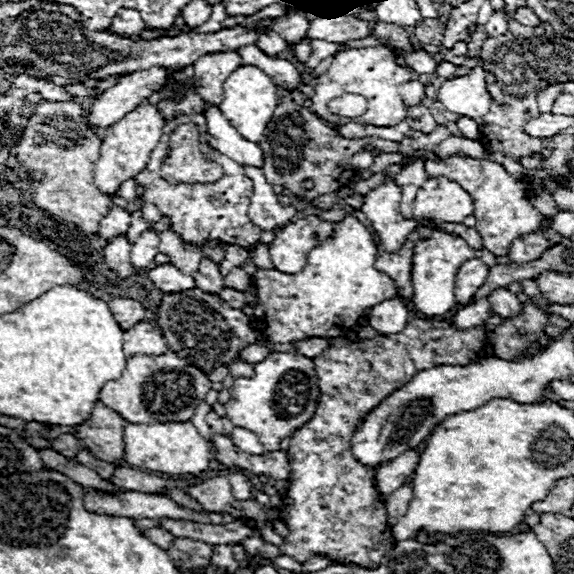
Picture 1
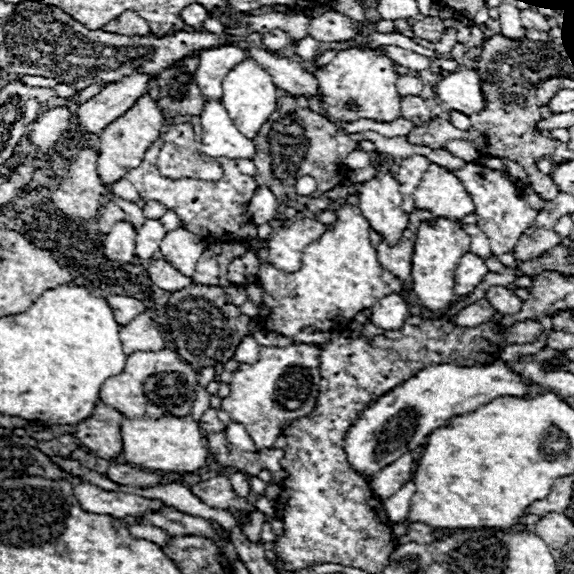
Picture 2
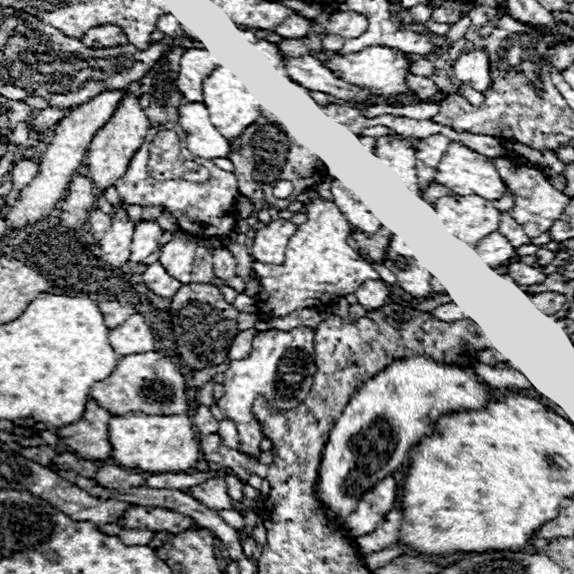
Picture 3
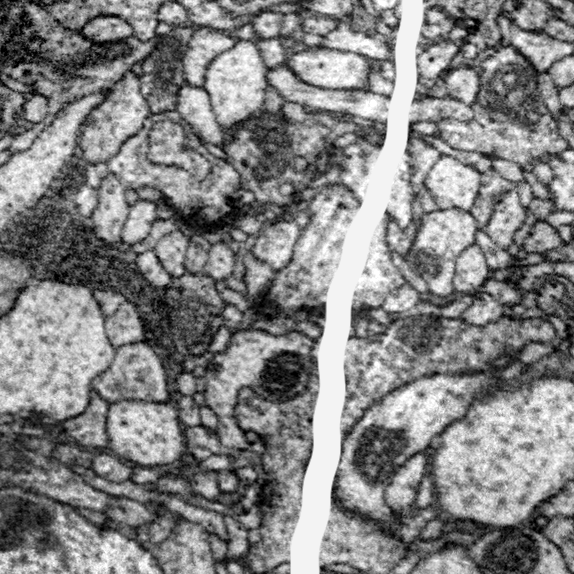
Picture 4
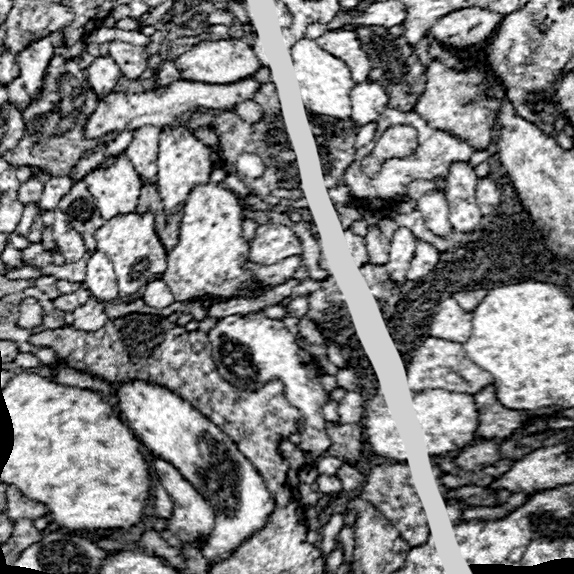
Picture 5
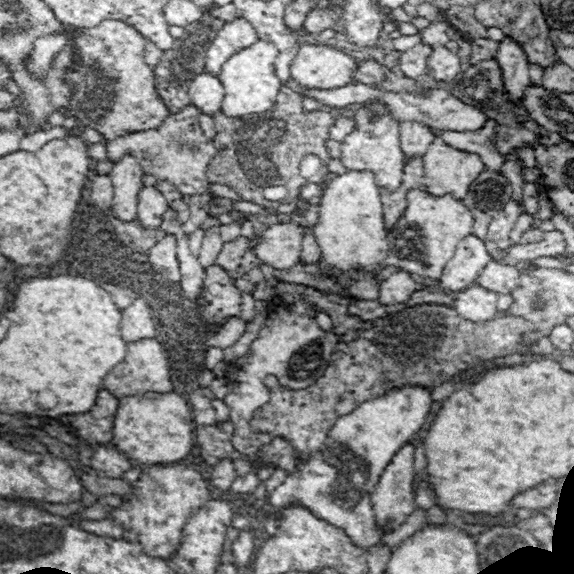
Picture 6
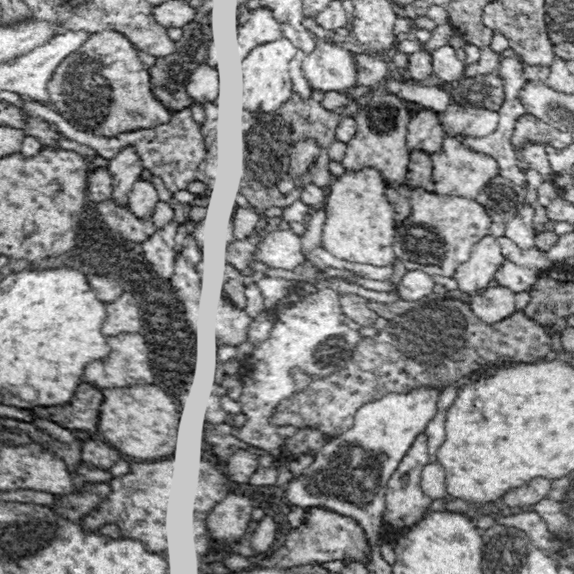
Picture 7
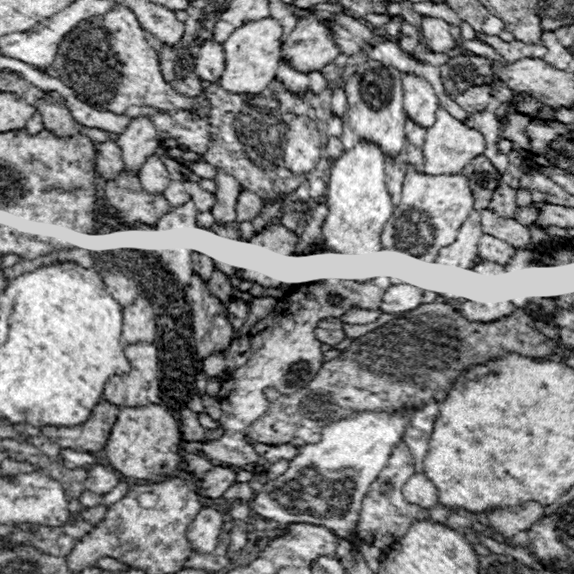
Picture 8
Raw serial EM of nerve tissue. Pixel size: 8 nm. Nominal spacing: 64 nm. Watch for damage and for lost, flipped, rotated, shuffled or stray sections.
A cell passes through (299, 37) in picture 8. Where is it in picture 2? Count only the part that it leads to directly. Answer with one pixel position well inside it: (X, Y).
(359, 77)

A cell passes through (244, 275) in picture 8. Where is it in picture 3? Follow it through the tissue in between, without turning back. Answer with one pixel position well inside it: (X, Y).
(269, 247)

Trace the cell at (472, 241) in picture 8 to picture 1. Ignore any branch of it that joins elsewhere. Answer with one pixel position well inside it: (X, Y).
(473, 274)

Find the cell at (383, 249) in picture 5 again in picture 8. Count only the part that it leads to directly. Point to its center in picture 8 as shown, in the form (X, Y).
(227, 186)

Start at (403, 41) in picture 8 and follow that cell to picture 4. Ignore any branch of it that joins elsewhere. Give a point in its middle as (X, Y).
(429, 66)

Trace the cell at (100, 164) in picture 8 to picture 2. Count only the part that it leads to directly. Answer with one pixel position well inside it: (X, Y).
(109, 214)

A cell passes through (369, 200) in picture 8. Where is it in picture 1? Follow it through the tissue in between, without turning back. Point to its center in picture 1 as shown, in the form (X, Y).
(341, 281)

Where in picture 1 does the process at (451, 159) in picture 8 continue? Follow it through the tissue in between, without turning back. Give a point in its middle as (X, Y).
(444, 200)

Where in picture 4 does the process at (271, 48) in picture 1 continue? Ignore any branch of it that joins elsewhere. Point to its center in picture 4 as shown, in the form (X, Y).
(269, 25)

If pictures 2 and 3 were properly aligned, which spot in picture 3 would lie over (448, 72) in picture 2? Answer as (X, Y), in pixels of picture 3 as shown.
(464, 55)

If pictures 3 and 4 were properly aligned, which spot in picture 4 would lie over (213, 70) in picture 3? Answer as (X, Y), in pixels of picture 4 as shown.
(216, 58)

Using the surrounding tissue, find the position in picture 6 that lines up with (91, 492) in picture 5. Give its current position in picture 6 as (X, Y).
(476, 482)

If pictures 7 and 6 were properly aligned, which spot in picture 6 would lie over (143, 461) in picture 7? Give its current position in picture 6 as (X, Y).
(151, 465)

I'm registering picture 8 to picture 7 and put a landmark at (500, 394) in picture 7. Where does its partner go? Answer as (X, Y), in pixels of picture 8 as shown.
(499, 406)

